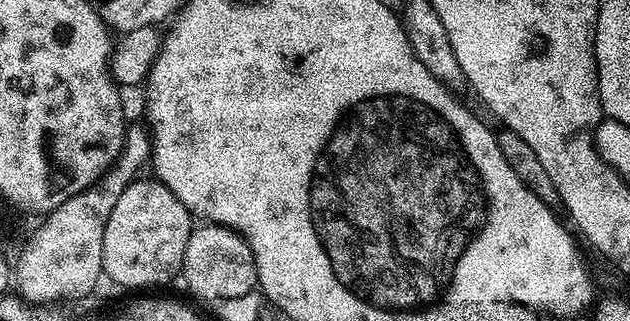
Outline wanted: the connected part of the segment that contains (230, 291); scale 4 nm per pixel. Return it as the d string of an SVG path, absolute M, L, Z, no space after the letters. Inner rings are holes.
M199 225L202 225L199 229L198 226L191 228L188 247L184 247L181 280L186 280L187 287L202 301L223 303L254 291L258 283L258 272L245 239L233 229L225 229L223 225Z

